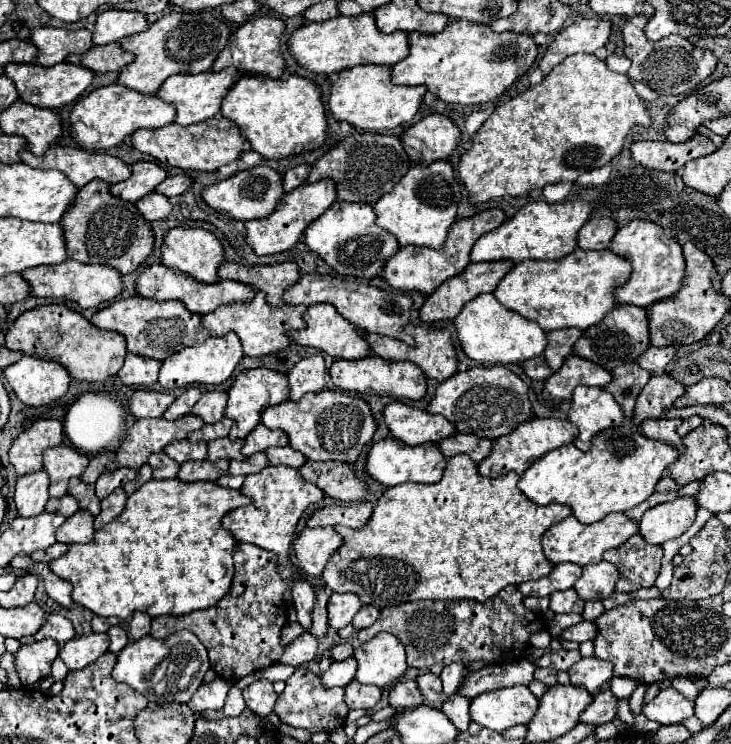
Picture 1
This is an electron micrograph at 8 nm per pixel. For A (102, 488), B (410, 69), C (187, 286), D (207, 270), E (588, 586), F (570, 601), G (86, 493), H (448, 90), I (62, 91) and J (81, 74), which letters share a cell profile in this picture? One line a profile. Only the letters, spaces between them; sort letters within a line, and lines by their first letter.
A
B H
C
D
E
F
G
I J

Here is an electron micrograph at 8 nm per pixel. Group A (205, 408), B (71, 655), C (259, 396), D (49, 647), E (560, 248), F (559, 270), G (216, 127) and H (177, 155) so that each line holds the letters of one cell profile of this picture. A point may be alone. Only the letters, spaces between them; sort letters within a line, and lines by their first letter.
A
B
C
D
E
F
G H

